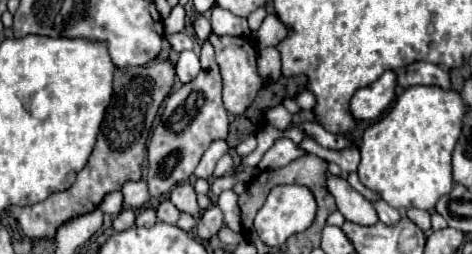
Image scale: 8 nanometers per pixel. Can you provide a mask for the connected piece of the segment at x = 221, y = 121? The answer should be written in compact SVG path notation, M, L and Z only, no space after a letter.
M205 41L201 47L199 75L191 83L185 83L179 91L171 93L165 99L161 123L155 127L153 137L149 141L147 183L149 183L151 197L157 199L157 197L169 193L177 183L189 181L189 177L193 175L205 149L215 139L227 139L229 113L221 101L221 87L223 87L223 83L221 83L221 75L219 75L219 65L215 63L213 45L209 41Z

